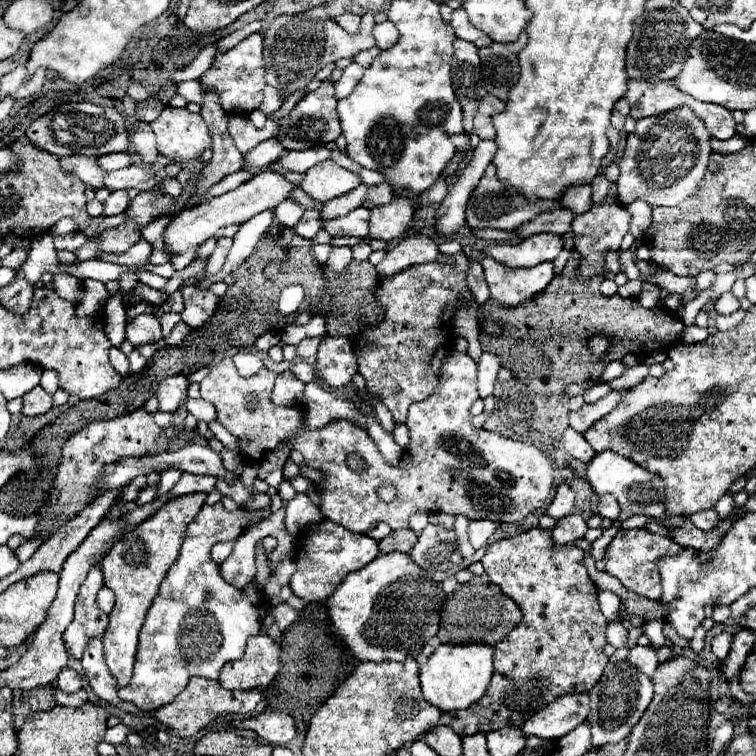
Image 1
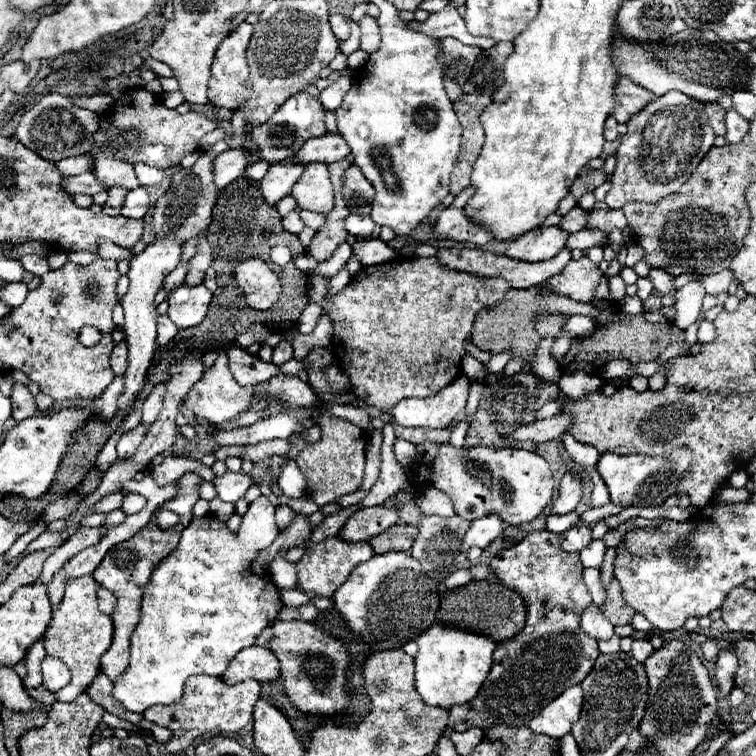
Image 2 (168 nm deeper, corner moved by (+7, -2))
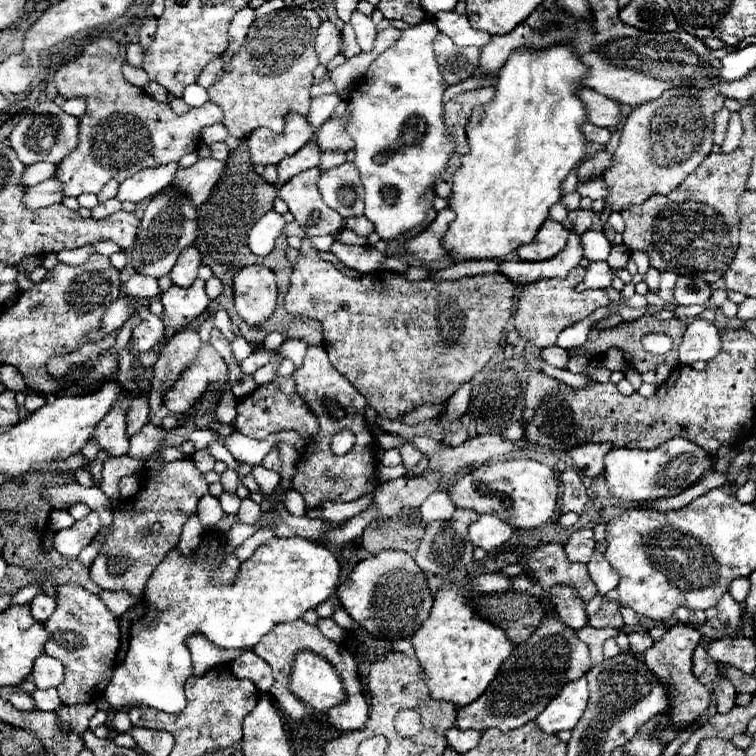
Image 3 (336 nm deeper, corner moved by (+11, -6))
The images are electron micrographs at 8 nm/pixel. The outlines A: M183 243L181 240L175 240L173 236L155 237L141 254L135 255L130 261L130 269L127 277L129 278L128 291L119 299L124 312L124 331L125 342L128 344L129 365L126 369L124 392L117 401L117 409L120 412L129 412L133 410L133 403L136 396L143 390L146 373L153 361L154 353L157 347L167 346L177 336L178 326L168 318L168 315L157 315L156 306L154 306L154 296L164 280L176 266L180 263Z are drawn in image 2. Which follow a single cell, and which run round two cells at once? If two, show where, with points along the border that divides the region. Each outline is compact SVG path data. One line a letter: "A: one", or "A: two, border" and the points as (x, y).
A: two, border (158, 315), (156, 319), (157, 346)

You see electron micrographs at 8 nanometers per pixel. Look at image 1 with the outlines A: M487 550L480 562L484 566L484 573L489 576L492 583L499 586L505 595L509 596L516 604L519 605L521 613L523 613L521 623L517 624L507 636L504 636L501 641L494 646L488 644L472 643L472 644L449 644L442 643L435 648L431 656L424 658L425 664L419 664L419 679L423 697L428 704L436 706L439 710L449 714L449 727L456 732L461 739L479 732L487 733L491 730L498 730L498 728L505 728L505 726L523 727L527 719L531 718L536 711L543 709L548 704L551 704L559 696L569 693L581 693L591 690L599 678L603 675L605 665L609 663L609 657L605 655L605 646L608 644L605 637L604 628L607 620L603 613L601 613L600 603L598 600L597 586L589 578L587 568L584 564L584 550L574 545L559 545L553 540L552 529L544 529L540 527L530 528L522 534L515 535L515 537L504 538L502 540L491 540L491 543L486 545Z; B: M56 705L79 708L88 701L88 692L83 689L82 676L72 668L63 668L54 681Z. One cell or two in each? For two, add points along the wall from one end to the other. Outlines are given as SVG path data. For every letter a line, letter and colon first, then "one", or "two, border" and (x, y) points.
A: two, border (494, 646), (492, 675), (480, 698), (466, 707), (448, 712)
B: two, border (56, 688), (58, 687), (67, 692), (82, 689)

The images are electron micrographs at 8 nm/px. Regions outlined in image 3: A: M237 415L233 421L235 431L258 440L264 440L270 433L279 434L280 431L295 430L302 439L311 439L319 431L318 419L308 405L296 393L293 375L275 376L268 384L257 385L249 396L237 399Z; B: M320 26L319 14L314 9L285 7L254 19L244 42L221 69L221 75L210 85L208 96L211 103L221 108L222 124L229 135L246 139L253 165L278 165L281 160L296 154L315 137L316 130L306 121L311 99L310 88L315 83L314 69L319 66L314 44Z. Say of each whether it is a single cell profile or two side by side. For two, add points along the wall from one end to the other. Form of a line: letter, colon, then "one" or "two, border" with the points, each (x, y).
A: one
B: two, border (304, 117), (291, 113), (284, 119), (282, 131), (257, 127), (246, 139)

